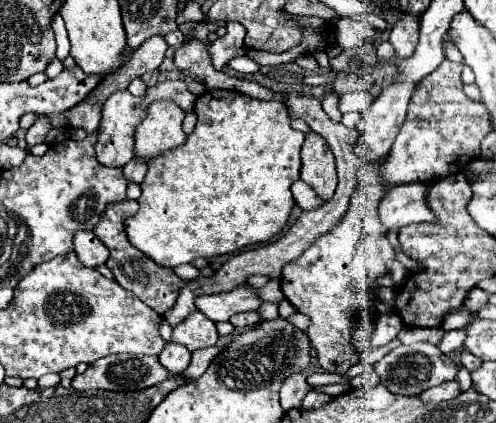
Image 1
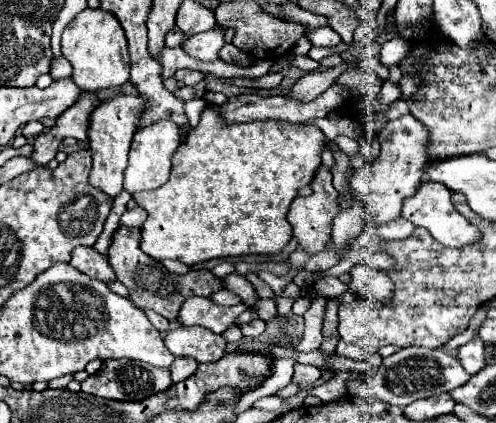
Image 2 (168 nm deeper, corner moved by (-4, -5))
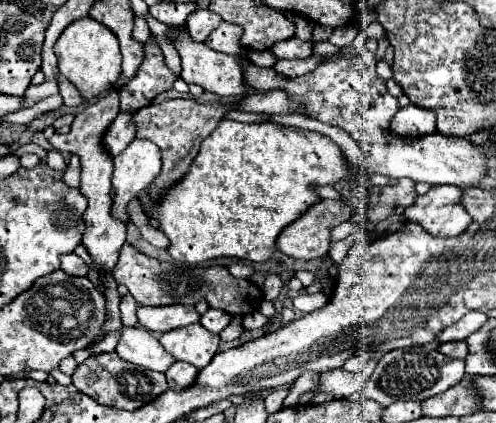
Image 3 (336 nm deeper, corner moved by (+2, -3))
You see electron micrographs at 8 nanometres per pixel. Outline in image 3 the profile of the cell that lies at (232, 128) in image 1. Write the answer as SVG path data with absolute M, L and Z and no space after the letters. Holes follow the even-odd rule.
M221 120L217 130L209 138L203 140L197 158L189 166L189 174L185 174L185 178L181 178L181 182L173 184L169 190L163 190L157 200L153 200L149 192L141 192L137 198L145 206L145 212L151 214L151 218L159 222L159 230L169 238L167 252L171 254L173 260L183 262L183 264L201 264L201 262L211 260L211 258L233 256L233 258L243 258L243 260L251 260L251 262L265 262L277 250L275 240L277 240L279 232L285 226L289 226L293 220L297 220L313 202L319 200L319 196L313 192L313 186L333 186L337 180L341 180L345 176L347 176L347 166L345 166L345 158L343 158L341 148L335 146L327 136L323 136L319 132L309 132L309 130L301 130L301 128L293 128L293 126L283 126L283 124L277 124L277 122L243 124L243 122L235 122L235 120Z

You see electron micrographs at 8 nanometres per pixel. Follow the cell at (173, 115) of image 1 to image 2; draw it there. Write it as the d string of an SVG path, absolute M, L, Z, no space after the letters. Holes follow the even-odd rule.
M161 120L159 124L153 124L151 128L143 128L135 132L131 150L129 150L129 164L125 168L125 190L129 194L149 190L149 188L159 188L163 186L165 180L169 180L169 170L171 170L171 156L175 148L179 148L179 126L169 124L169 120Z

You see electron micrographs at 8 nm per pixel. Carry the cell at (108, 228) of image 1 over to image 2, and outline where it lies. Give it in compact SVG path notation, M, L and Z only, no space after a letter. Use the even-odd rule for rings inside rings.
M119 226L119 230L113 236L111 248L109 248L109 264L121 284L129 288L131 300L139 308L151 308L157 314L165 316L167 320L175 320L181 304L191 296L211 296L217 290L223 290L223 280L217 278L211 270L205 268L191 268L187 274L173 274L163 268L161 262L149 258L141 248L141 230Z

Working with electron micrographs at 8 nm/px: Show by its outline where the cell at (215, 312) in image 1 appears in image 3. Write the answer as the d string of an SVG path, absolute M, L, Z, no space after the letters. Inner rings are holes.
M185 304L139 306L137 318L139 318L139 326L151 332L169 332L175 328L197 324L201 320L201 314L195 310L195 306L185 306Z

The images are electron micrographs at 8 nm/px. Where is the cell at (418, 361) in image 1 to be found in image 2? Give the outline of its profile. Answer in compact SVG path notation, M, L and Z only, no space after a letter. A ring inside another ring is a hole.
M403 348L393 356L383 358L381 366L373 374L373 392L375 398L393 404L393 406L407 406L415 400L437 396L443 392L449 392L453 388L463 386L469 380L469 374L463 370L459 360L443 350L431 350L431 348Z

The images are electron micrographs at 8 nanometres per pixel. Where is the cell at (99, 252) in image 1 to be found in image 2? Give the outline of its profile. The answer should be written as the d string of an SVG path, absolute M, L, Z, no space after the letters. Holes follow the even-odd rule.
M77 246L71 252L71 266L77 268L79 272L87 274L93 280L101 280L101 282L115 282L115 274L107 262L107 256L95 252L93 248L83 248Z

